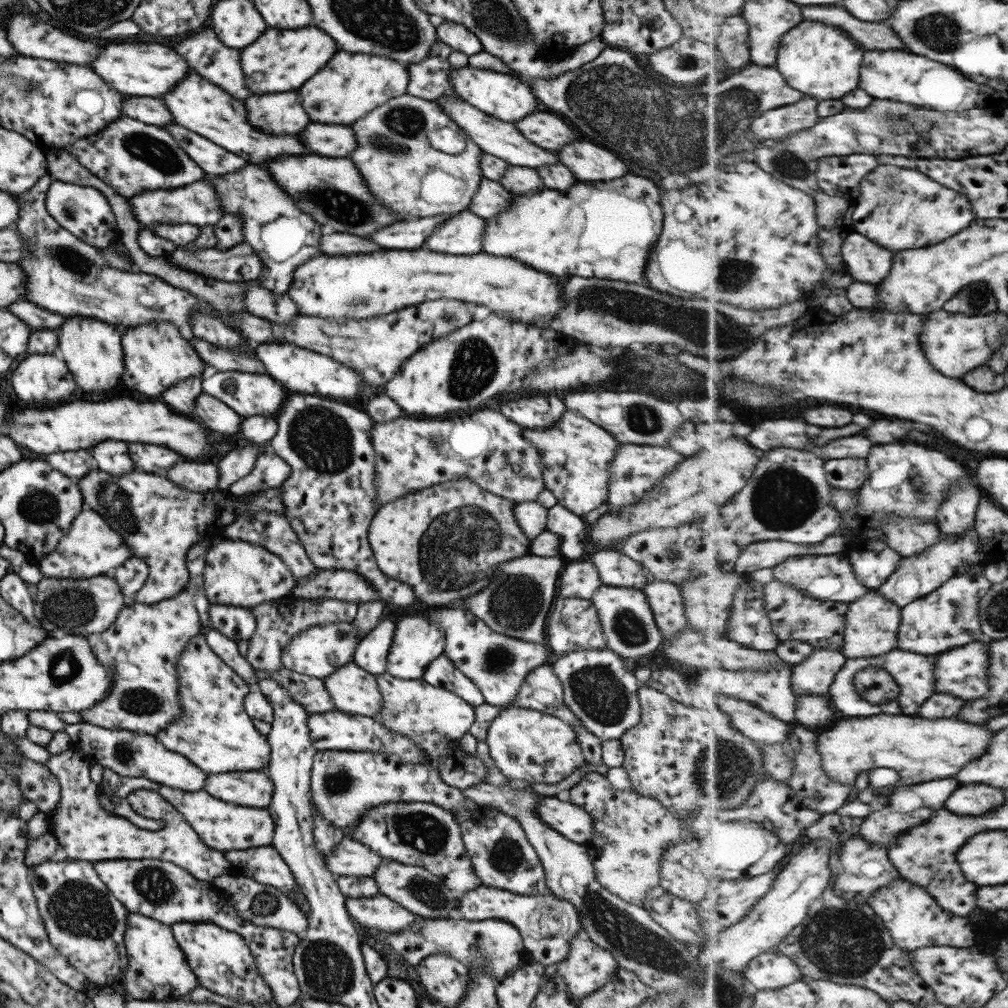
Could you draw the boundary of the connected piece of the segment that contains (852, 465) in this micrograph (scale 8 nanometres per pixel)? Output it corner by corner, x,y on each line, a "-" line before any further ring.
842,458
830,460
826,464
828,464
828,480
833,488
859,491
871,474
866,458

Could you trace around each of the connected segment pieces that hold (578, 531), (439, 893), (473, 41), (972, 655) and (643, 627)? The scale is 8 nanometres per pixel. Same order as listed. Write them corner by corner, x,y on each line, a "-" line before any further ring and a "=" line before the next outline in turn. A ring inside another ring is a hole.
558,504
547,512
546,531
560,536
561,556
569,561
586,558
592,544
587,536
588,525
584,518
=
383,859
378,870
374,872
380,893
404,906
410,912
423,918
458,918
459,894
450,890
441,878
419,866
400,864
396,860
=
444,20
437,27
437,38
452,48
452,51
458,50
469,57
483,50
476,34
472,34
472,31
468,30
466,26
455,24
450,20
=
980,641
938,655
940,688
938,692
958,692
954,696
974,701
984,699
992,690
990,684
990,643
-
978,692
978,694
964,694
=
602,585
594,592
591,599
596,607
608,649
614,651
621,658
634,658
634,656
650,654
662,644
663,635
656,626
653,610
646,600
644,591

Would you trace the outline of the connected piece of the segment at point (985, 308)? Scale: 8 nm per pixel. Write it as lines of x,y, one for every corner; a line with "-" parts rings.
976,282
960,292
960,296
952,298
944,308
948,312
970,312
972,316
978,314
982,316
984,312
996,312
999,310
1000,301
996,298
993,290
990,290
990,284

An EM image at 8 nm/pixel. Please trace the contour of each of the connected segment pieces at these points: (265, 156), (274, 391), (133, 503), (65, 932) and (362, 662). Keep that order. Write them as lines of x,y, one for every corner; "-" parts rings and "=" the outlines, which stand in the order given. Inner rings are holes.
191,71
188,80
184,80
178,88
168,92
162,100
170,106
170,111
174,115
174,122
182,125
192,132
211,140
214,144
219,144
230,152
244,157
246,163
264,164
272,162
278,156
304,156
308,154
306,144
298,136
272,136
264,134
248,121
248,109
244,101
232,97
224,89
208,82
203,76
=
218,371
210,378
202,381
202,393
216,397
224,402
240,416
270,416
276,417
288,391
270,375
264,373
243,373
240,371
=
100,468
90,470
86,476
78,479
82,491
83,509
94,509
100,513
112,530
118,532
120,539
132,549
132,556
140,557
148,564
148,580
136,593
135,602
140,604
156,604
168,598
174,598
186,590
190,573
186,567
186,556
194,544
200,540
209,540
215,535
222,535
223,529
230,526
240,514
248,512
278,512
286,516
282,489
280,486
267,488
238,500
237,496
228,491
194,492
180,487
176,483
164,478
164,475
155,475
146,472
128,472
122,476
112,476
=
80,860
48,861
29,869
29,881
46,933
56,950
89,981
100,985
121,983
128,970
124,936
129,910
110,892
93,865
=
382,618
356,645
353,663
373,675
386,672
386,659
388,659
395,630
396,624
393,621

